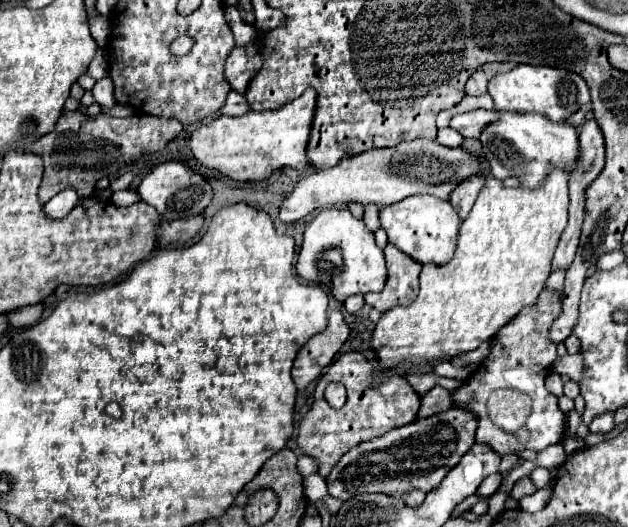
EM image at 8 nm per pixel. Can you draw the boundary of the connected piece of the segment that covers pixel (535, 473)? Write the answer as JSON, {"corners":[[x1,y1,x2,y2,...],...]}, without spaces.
{"corners":[[535,467,529,477,531,477,531,481,533,481,533,485,537,489,543,489,551,481,551,471,545,469,545,467]]}

